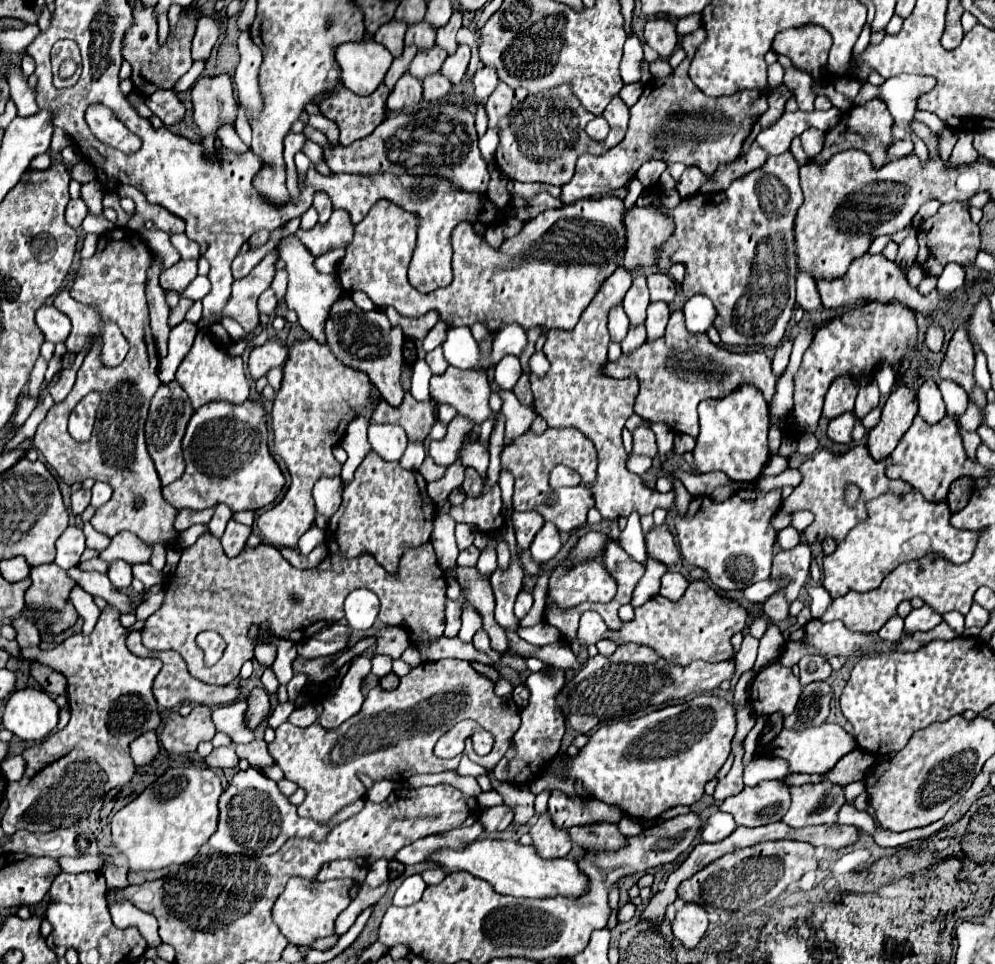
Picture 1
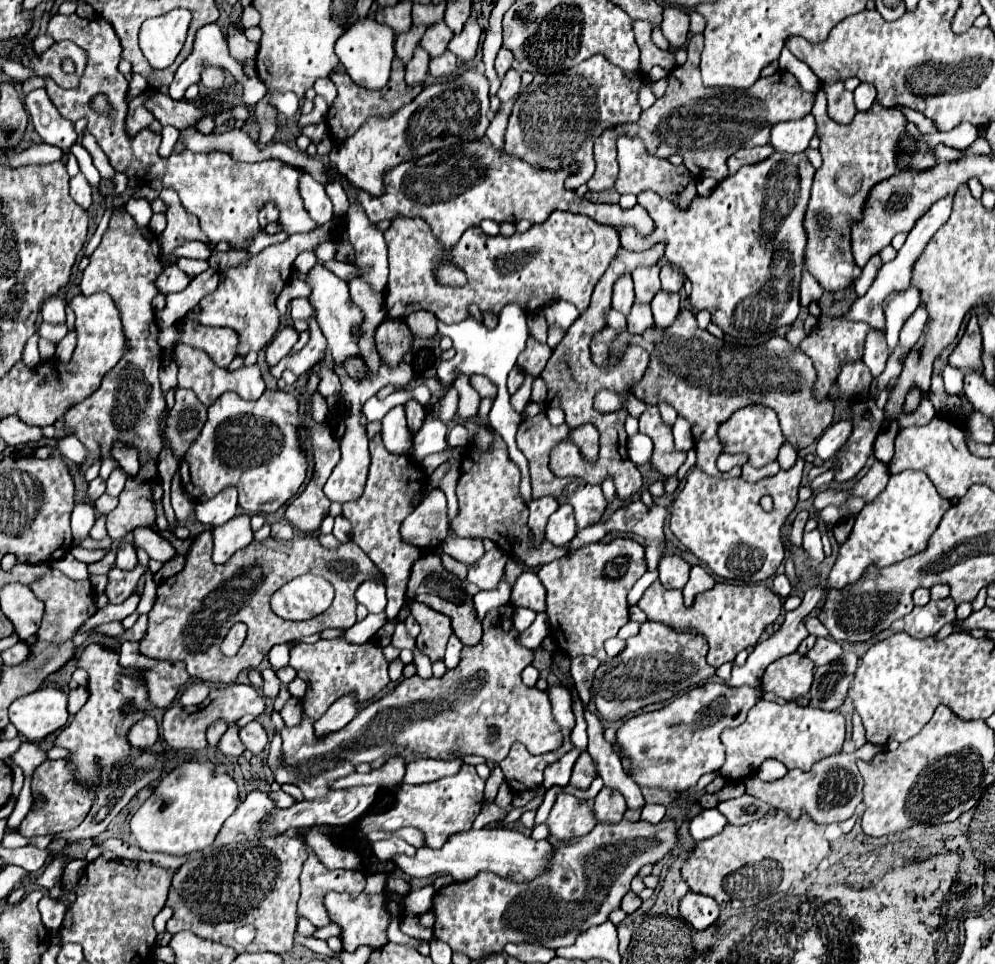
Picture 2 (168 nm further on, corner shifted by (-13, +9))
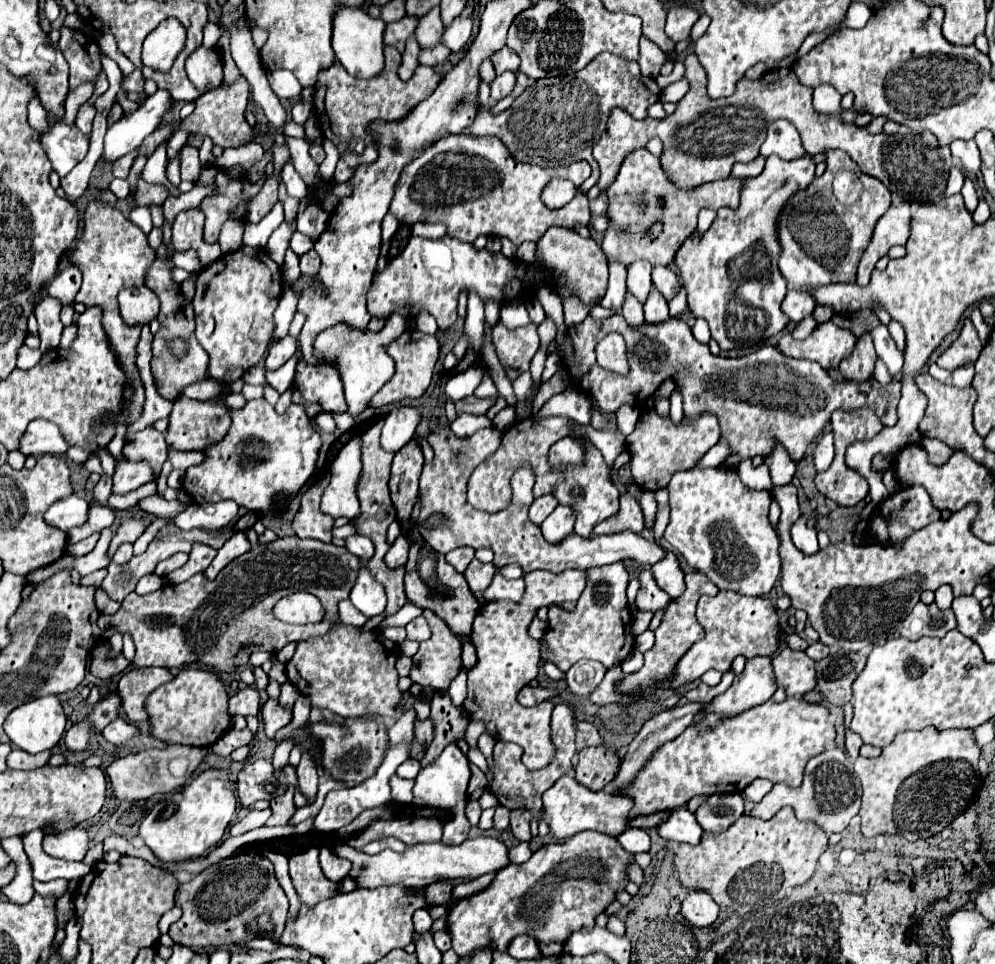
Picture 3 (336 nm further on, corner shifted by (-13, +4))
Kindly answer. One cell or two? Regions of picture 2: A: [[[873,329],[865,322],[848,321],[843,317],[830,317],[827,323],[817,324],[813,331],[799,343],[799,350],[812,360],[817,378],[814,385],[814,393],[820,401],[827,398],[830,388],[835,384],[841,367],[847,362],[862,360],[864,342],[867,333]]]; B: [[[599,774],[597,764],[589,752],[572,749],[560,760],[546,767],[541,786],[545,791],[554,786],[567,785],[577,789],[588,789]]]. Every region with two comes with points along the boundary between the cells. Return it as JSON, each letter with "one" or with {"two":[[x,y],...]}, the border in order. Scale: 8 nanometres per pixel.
{"A":"one","B":{"two":[[582,751],[571,768],[569,784]]}}

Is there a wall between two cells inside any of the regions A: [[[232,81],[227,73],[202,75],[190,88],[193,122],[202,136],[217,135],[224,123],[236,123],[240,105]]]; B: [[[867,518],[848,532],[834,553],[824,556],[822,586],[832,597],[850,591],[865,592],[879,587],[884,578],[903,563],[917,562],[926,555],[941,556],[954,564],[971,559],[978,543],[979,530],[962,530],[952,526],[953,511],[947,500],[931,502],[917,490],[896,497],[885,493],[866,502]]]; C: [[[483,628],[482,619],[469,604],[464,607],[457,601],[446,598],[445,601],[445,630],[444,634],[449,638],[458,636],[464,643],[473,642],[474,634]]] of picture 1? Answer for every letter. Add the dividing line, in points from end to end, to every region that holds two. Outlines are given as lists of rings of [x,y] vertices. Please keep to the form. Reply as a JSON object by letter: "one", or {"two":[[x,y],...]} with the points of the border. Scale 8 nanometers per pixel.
{"A":"one","B":"one","C":{"two":[[463,607],[460,621],[457,635]]}}

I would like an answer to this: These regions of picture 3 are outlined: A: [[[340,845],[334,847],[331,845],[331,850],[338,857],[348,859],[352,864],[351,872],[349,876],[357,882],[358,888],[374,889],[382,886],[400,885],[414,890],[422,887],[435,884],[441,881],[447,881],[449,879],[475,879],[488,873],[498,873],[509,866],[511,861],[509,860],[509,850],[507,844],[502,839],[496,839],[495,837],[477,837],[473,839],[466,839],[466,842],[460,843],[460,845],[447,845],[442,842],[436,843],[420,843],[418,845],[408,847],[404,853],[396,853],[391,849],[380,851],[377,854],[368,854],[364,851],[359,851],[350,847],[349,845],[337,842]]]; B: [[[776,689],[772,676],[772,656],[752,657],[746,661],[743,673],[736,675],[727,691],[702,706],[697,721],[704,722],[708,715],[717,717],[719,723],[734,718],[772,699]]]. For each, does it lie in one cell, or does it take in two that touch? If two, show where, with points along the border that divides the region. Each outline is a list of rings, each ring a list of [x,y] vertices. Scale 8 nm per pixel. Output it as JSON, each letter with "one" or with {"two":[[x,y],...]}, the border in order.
{"A":"one","B":"one"}

